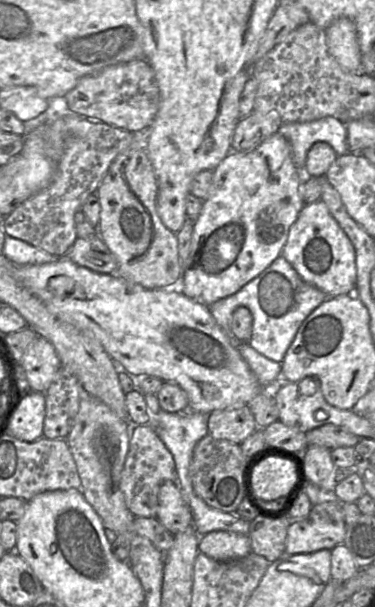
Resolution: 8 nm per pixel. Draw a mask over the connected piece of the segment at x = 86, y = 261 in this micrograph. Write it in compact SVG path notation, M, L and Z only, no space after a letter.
M99 234L88 239L77 237L65 256L75 264L91 271L101 274L117 274L117 260Z

